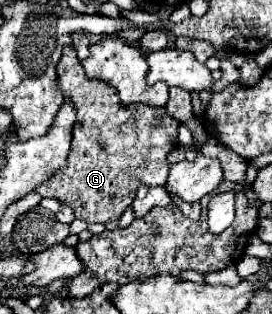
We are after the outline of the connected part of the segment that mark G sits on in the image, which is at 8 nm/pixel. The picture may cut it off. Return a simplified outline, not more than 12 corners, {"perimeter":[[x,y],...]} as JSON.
{"perimeter":[[72,45],[58,85],[78,123],[62,171],[34,191],[108,223],[164,185],[178,121],[120,105]]}

